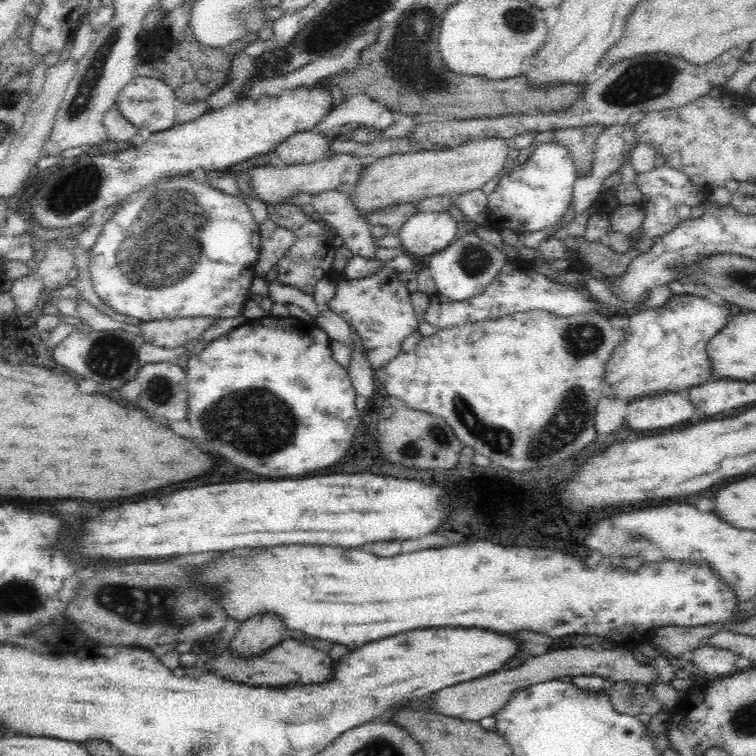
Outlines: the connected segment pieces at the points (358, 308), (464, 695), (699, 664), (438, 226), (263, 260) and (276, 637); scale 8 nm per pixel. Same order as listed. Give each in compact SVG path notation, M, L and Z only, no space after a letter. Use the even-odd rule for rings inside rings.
M380 267L370 276L336 281L333 283L337 288L334 297L327 302L328 308L344 318L353 329L359 347L374 370L385 367L399 356L406 338L417 337L419 323L414 315L411 293L398 277L395 270Z
M578 642L566 645L548 654L532 656L518 668L499 670L488 676L481 676L466 682L453 684L441 688L421 702L429 710L437 711L446 716L456 716L464 720L479 721L506 706L510 696L517 690L543 683L547 680L557 679L559 676L596 675L613 682L643 682L649 684L658 677L658 671L653 665L641 663L626 649L608 650L599 647L585 647Z
M706 644L693 650L692 663L697 671L712 678L736 672L734 665L736 658L737 654L729 650Z
M416 212L402 226L395 231L402 239L402 250L414 256L430 256L443 248L446 248L458 236L456 221L447 212Z
M270 218L264 220L259 229L260 254L255 266L255 274L263 278L272 266L276 266L282 260L284 252L293 245L297 235Z
M264 613L262 616L251 616L240 621L239 629L230 644L232 655L248 656L253 659L279 644L284 638L286 625L278 616L272 613Z

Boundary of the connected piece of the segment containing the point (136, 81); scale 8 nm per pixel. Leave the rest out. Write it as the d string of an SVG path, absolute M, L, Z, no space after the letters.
M134 76L116 98L116 108L136 128L162 132L176 124L175 92L153 76Z

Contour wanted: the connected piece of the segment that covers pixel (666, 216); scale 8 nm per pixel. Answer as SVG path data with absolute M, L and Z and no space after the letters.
M666 164L658 168L654 167L648 172L637 173L634 183L636 183L638 191L642 193L641 203L645 205L644 220L640 228L635 230L635 234L640 233L640 235L652 240L656 239L657 236L670 232L681 221L676 215L676 208L680 204L703 205L706 201L706 196L702 194L698 185L688 180L686 174Z

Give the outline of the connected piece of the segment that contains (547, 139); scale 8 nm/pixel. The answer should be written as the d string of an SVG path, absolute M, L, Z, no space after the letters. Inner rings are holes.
M594 124L588 127L539 132L533 138L530 146L520 149L520 156L517 158L518 166L522 166L532 157L534 149L538 145L554 143L568 150L576 167L576 174L578 177L583 177L591 171L594 152L596 152L596 139L605 128L606 126L604 125Z

